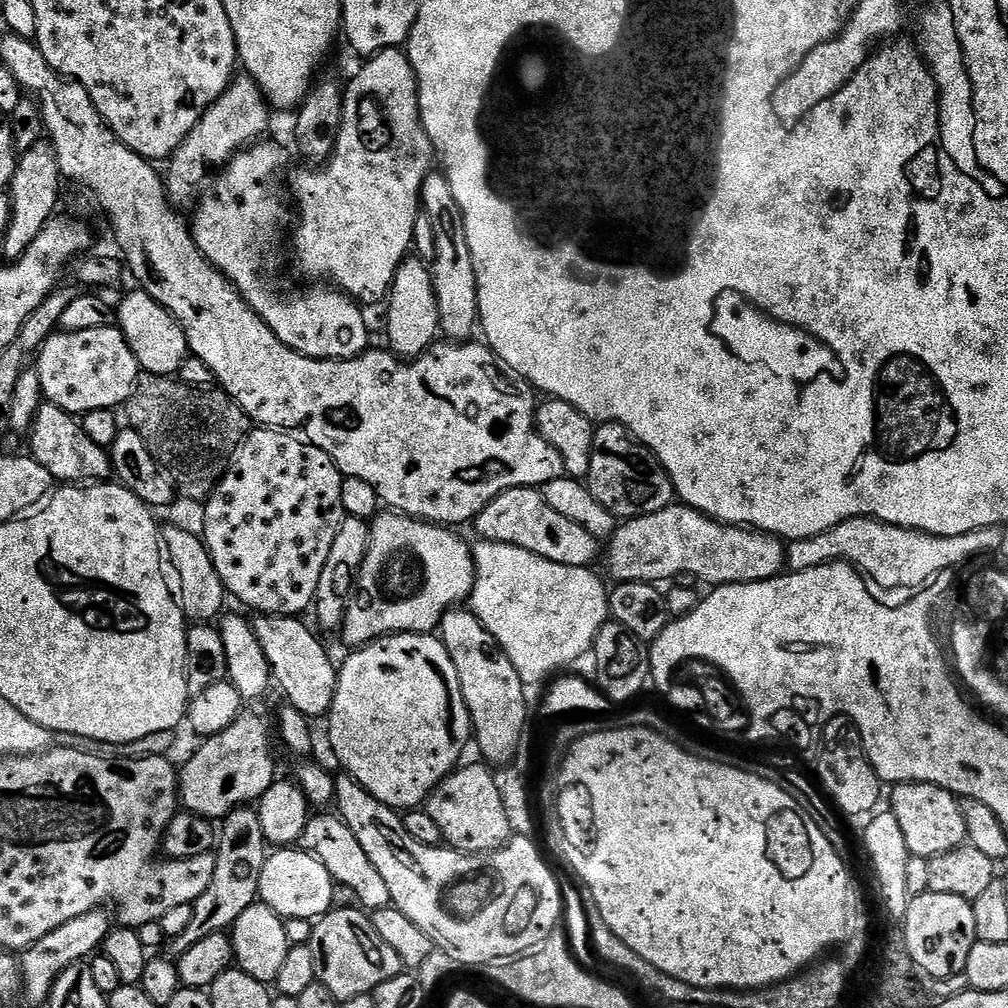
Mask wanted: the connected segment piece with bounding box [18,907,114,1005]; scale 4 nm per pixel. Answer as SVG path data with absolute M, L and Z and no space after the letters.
M107 907L95 908L78 918L70 918L70 922L58 926L58 930L50 930L46 938L25 948L18 960L22 996L24 992L25 998L30 1003L43 1005L51 997L56 977L61 976L72 964L87 961L103 945L113 927L113 913Z

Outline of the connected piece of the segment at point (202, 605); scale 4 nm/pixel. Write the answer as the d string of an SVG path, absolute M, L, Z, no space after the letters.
M184 528L163 529L162 552L166 558L161 559L160 565L164 577L168 579L168 589L174 602L182 610L185 621L215 621L225 611L226 593L222 578L218 578L218 570L214 570L214 562L203 539L197 533L195 536Z

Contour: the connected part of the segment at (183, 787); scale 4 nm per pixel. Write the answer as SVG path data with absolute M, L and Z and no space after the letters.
M245 711L234 723L226 726L226 730L207 737L194 758L179 769L178 775L179 803L187 811L213 822L223 821L238 807L259 801L278 776L267 722Z

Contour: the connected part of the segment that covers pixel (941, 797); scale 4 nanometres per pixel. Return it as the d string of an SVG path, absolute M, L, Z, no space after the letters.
M897 784L891 789L890 811L898 818L902 834L906 837L909 856L921 856L931 860L950 850L961 847L967 841L966 818L962 818L960 800L937 784Z

